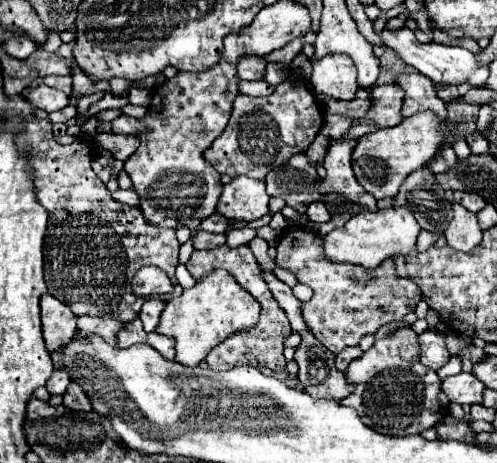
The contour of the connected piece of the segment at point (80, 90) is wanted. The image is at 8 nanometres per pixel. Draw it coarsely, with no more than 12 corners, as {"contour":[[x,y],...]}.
{"contour":[[70,61],[73,70],[71,105],[77,105],[77,95],[90,95],[109,91],[115,95],[105,81],[92,82]]}

